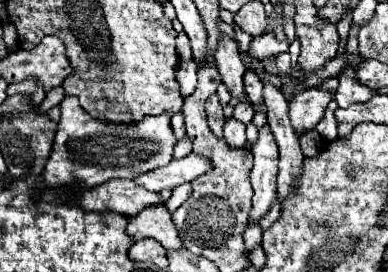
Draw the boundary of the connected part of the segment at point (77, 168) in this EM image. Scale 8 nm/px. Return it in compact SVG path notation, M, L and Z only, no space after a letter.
M68 97L60 103L62 119L58 123L56 139L54 139L54 149L52 155L44 167L44 183L48 187L56 185L80 185L84 189L102 185L110 179L134 179L142 173L154 171L158 167L164 167L172 161L174 145L176 145L176 135L170 125L170 115L156 115L156 117L142 117L142 121L134 125L122 125L122 123L108 123L108 121L98 121L90 117L78 103L78 97Z

